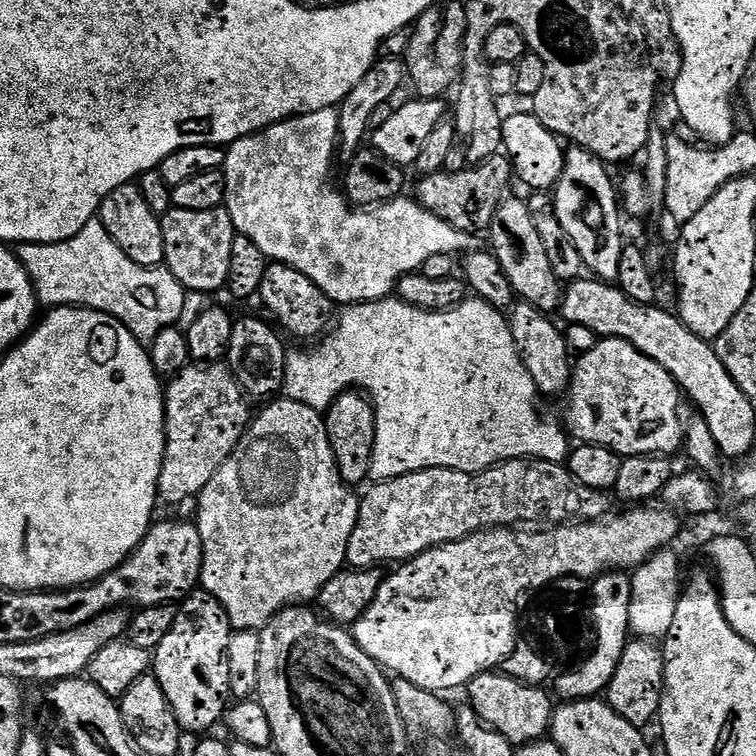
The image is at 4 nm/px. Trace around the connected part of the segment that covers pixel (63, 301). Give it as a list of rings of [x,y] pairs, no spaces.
[[[97,218],[86,222],[86,226],[74,238],[57,244],[17,244],[15,254],[22,262],[30,278],[36,299],[41,305],[48,304],[49,309],[71,306],[74,308],[92,308],[95,312],[104,312],[113,316],[120,324],[125,324],[141,344],[148,346],[162,330],[173,327],[184,312],[185,289],[178,286],[177,280],[167,270],[145,270],[142,266],[131,263],[120,255],[119,248],[113,245],[106,226]]]

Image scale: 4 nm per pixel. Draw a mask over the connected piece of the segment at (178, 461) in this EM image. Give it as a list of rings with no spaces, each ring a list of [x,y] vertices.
[[[189,363],[167,381],[164,393],[164,465],[162,474],[158,478],[157,497],[168,504],[184,504],[187,500],[195,501],[200,492],[218,474],[222,462],[230,458],[230,454],[238,446],[238,442],[244,437],[244,431],[248,429],[253,419],[253,409],[248,409],[249,401],[240,383],[232,374],[232,369],[227,363],[215,364]]]

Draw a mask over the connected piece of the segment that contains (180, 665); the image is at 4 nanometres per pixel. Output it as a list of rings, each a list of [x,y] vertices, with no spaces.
[[[197,590],[177,607],[170,634],[154,649],[154,675],[185,733],[204,732],[225,719],[232,696],[228,651],[233,635],[233,626],[218,598]]]

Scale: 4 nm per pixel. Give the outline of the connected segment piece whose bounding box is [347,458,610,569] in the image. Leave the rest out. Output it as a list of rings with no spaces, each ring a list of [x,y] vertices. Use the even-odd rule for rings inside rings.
[[[525,458],[523,460],[508,460],[504,464],[495,464],[492,468],[487,468],[485,472],[459,472],[449,468],[427,468],[411,472],[405,476],[399,476],[393,480],[382,480],[371,485],[373,488],[368,493],[360,496],[360,509],[358,510],[358,522],[354,526],[354,534],[350,534],[350,546],[348,547],[347,563],[353,569],[358,568],[380,568],[384,564],[399,565],[405,560],[413,560],[418,554],[422,554],[431,548],[437,548],[439,544],[449,544],[455,540],[466,538],[475,532],[482,532],[485,528],[507,528],[509,526],[532,526],[535,520],[548,520],[549,525],[559,526],[565,522],[583,522],[585,520],[602,520],[609,515],[608,499],[609,493],[590,490],[590,486],[582,486],[573,478],[564,464],[555,464],[545,460],[533,460]]]

